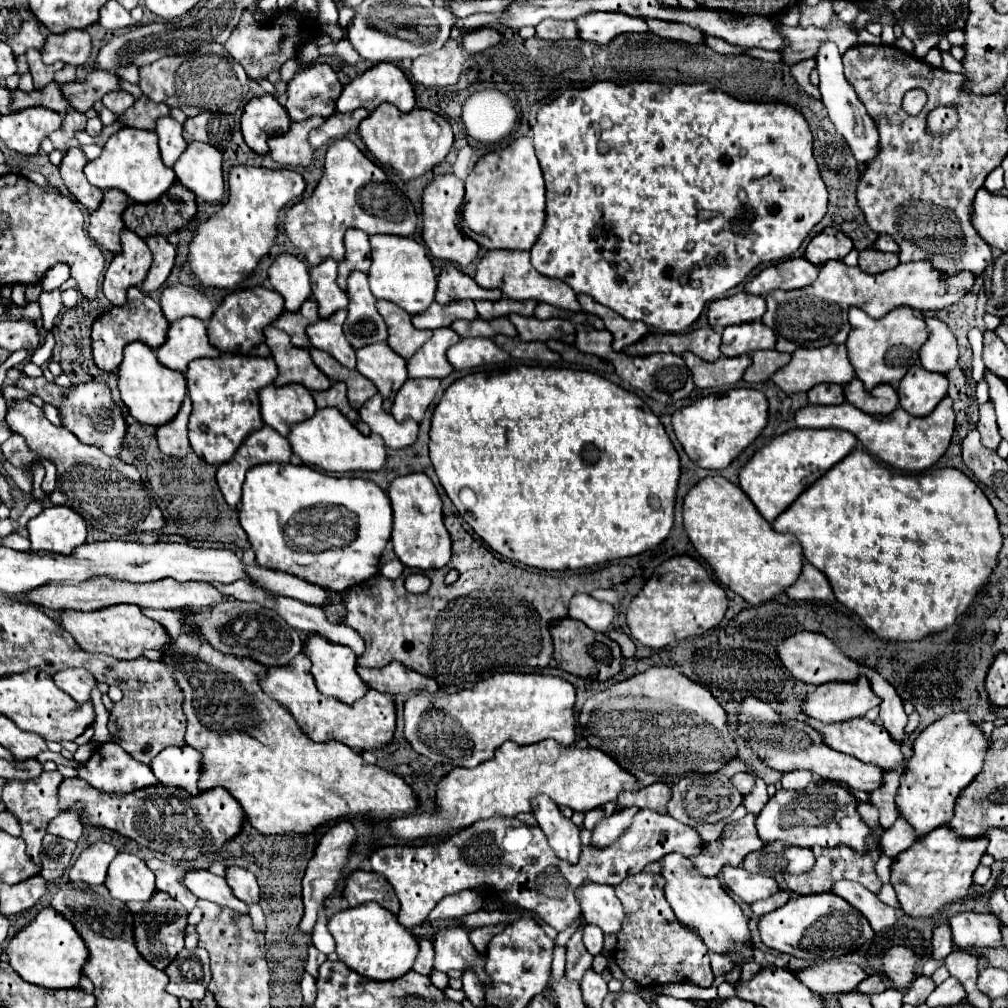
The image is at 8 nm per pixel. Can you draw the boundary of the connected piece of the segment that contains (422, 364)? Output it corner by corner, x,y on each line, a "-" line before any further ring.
440,327
434,335
406,361
408,377
422,379
422,377
448,377
454,369
446,359
446,349
458,343
460,337
450,327

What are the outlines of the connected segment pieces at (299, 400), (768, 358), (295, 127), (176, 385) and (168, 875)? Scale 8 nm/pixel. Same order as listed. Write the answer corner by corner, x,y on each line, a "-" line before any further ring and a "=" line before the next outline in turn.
300,383
292,385
266,385
258,391
260,411
266,425
276,429
280,435
288,437
294,423
300,423
316,413
316,403
312,393
=
756,351
752,355
752,365
744,373
746,383
760,383
768,381
772,373
776,373
780,367
784,367
790,361
788,353
780,351
=
310,117
306,121
300,121
300,123
292,123
290,129
284,133
284,135
278,135
278,137
272,137
268,139
268,147
270,147
270,157
280,163
282,167
306,167
312,163
312,145
308,143
308,133
316,127
320,127
320,123
324,123
324,117
=
134,341
124,347
124,359
118,367
118,389
122,395
122,401
130,409
130,415
146,425
164,425
174,419
174,415
180,409
180,403
186,397
186,377
184,373
170,371
164,367
158,359
154,349
148,345
=
148,859
146,865
154,871
156,875
156,887
160,891
166,891
168,895
172,895
176,901
180,901
188,911
194,909
196,905
196,897
188,891
188,887
184,885
184,875
186,871
180,869
174,863
166,863
160,859

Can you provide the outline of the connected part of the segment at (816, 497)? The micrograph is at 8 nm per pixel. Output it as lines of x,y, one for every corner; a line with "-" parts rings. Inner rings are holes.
854,449
836,467
832,467
832,471
828,471
812,487
808,487
808,491
804,491
804,495
800,495
800,499
796,499
796,503
790,505
772,523
772,527
778,533
788,531
798,537
806,561
812,563
816,569
820,569
828,577
836,599
842,605
846,605
850,611
854,611
864,621
864,625
884,641
918,641
932,633
944,631
948,625
952,625
956,621
956,617
965,613
969,605
972,605
976,591
988,581
988,577
996,565
996,555
1002,547
1002,535
998,529
998,519
996,519
994,507
990,505
984,491
966,473
948,467
948,469
928,469
928,471
924,471
924,475
922,473
898,475
898,473
892,473
890,469
882,467
876,459
872,459
866,451
860,451
860,449

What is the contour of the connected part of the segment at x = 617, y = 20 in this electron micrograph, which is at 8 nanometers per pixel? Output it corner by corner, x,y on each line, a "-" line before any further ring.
592,13
576,19
580,29
580,39
606,45
620,33
646,33
648,25
640,17
630,17
624,13

